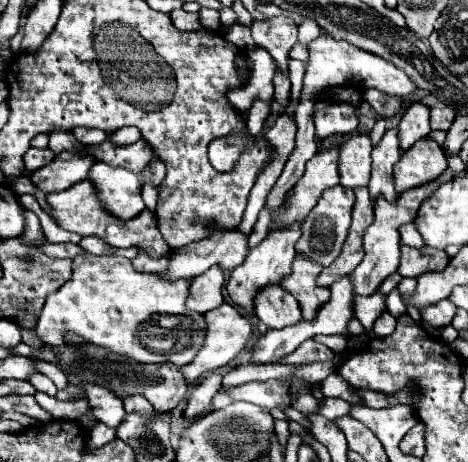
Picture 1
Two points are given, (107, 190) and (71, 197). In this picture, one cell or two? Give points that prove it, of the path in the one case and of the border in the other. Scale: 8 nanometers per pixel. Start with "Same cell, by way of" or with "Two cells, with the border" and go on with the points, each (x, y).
Two cells, with the border (87, 179), (90, 179), (96, 187), (101, 203), (104, 204), (106, 210), (113, 213), (120, 220), (134, 219), (146, 209)

